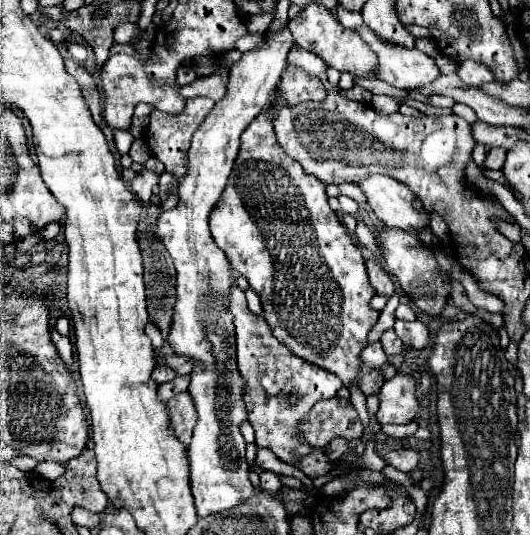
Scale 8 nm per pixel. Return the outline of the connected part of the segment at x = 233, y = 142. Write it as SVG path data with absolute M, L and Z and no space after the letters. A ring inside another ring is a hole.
M281 29L275 35L269 35L267 41L263 41L257 49L247 51L239 63L231 67L227 93L221 101L215 103L215 109L205 117L203 125L193 133L191 147L189 147L189 169L185 179L179 185L179 203L171 211L163 211L157 219L157 237L169 251L175 269L177 269L177 303L175 303L175 315L173 325L167 341L171 343L173 351L181 357L187 357L193 361L193 371L189 373L189 393L193 397L195 409L197 409L197 425L193 431L191 445L187 449L189 459L189 479L191 479L191 493L195 497L197 515L209 515L227 511L235 505L239 505L241 499L247 499L253 495L251 481L247 479L247 461L245 461L245 439L241 435L241 423L247 421L247 407L245 407L245 393L243 393L243 375L237 369L237 353L235 353L235 329L233 329L233 317L227 309L227 295L231 287L231 267L225 257L225 253L215 245L211 231L209 231L209 215L213 211L213 205L219 201L223 187L227 183L227 177L233 169L233 161L239 151L239 135L243 129L253 121L255 115L265 111L269 107L271 95L281 79L281 73L285 71L285 57L289 49L293 47L293 37L289 29Z

